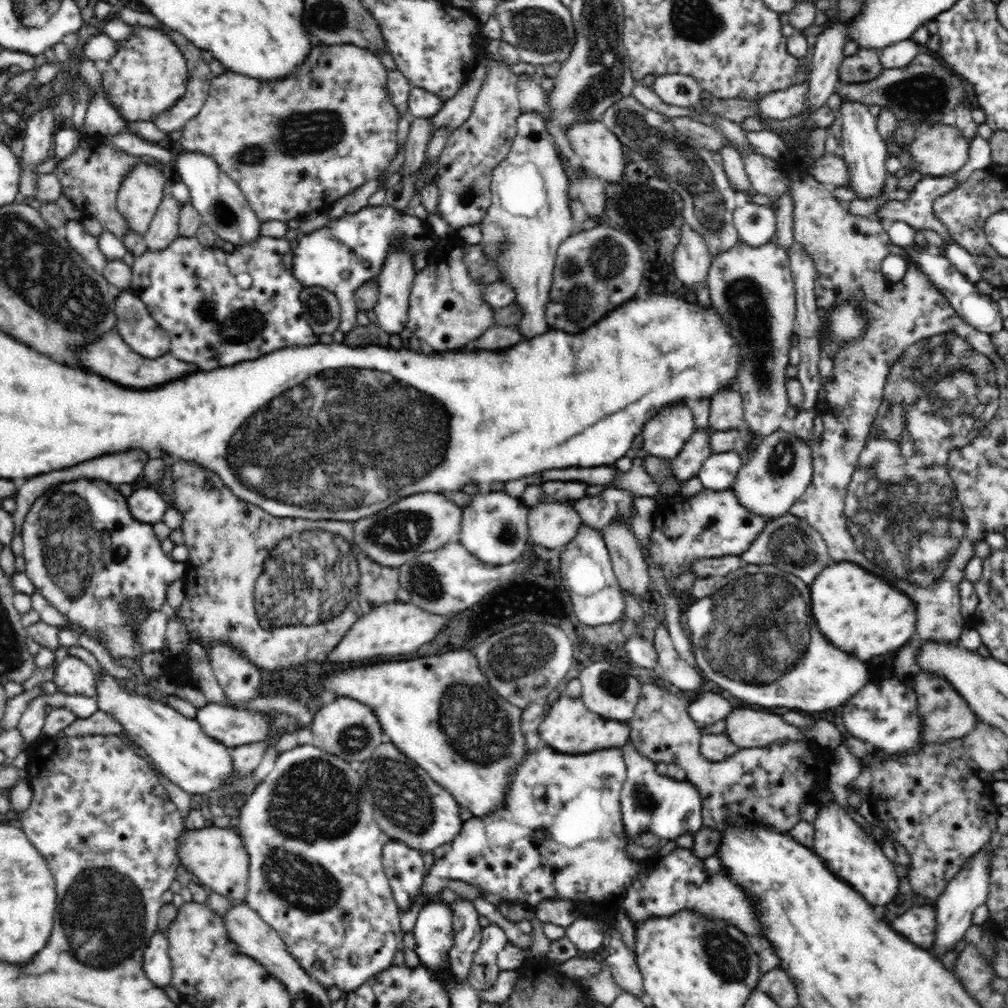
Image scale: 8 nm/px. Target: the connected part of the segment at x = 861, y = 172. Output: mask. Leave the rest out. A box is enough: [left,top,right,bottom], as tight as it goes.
[839,95,890,200]

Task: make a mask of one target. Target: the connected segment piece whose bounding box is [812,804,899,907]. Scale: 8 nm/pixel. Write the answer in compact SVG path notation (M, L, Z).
M836 804L820 808L818 818L814 820L812 848L835 872L836 877L855 886L873 907L889 905L898 894L899 879L894 861L884 855L881 847L858 826L858 822L848 816L848 812L844 812L844 808Z

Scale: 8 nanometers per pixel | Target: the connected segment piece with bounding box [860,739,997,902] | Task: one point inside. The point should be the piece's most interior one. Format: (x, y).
(931, 801)

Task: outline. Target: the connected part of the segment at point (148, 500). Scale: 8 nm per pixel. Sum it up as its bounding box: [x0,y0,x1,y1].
[127,486,170,525]

